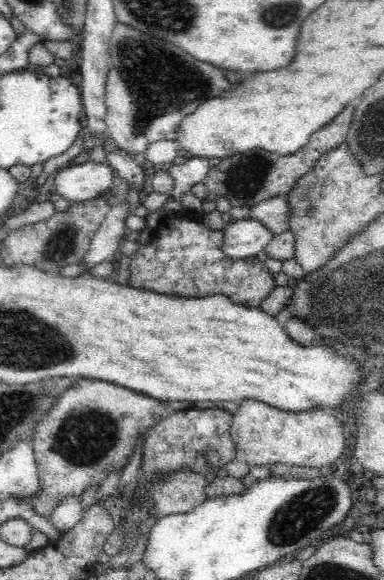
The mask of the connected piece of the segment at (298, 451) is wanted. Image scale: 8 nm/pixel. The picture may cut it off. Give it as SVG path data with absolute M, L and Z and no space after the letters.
M254 399L239 402L240 407L233 414L229 430L235 446L237 458L250 466L267 466L268 464L290 464L290 466L306 466L306 468L319 468L329 470L333 462L344 452L344 426L328 410L314 409L306 412L290 412L266 405Z

